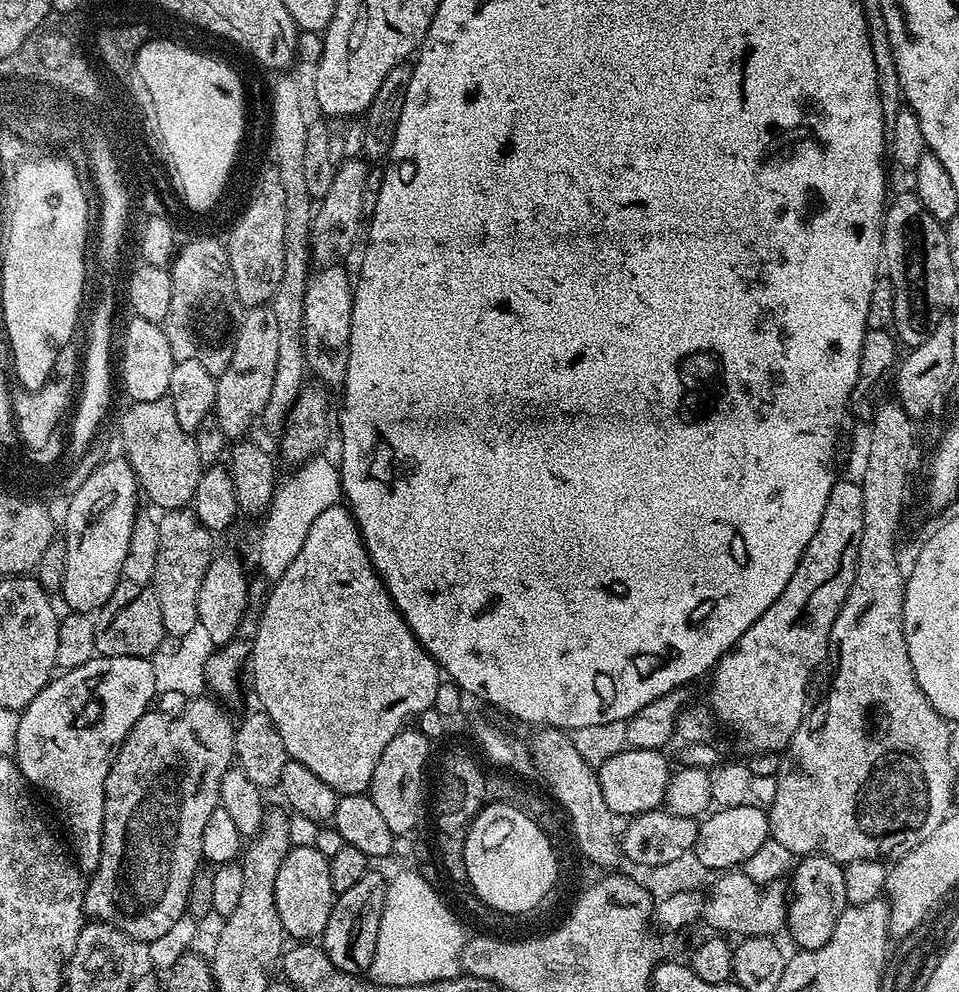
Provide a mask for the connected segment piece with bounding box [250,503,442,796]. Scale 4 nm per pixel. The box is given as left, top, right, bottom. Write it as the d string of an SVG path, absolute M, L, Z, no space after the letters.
M343 503L322 510L322 514L314 518L314 526L310 526L310 534L306 534L306 542L302 542L302 550L298 550L298 558L294 558L294 562L290 562L290 570L286 570L286 574L282 574L282 578L271 585L262 607L264 613L256 624L256 637L250 640L252 688L260 699L259 707L272 720L293 761L306 766L340 796L358 796L367 793L370 782L374 778L374 766L378 766L378 758L382 758L382 750L390 746L390 738L404 731L409 722L415 721L423 711L437 703L436 695L440 692L442 669L435 658L421 646L418 638L410 630L410 626L402 618L402 614L397 610L387 586L380 580L376 567L368 556L368 547L360 537L360 528L356 520Z

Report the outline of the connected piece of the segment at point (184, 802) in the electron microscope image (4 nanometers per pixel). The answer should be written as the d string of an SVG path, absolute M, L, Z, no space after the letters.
M196 698L188 705L180 716L164 716L158 710L149 710L144 713L130 730L130 734L116 750L112 762L112 769L108 772L106 786L104 787L104 825L102 826L102 850L98 858L98 866L90 874L84 889L84 910L93 921L102 924L112 924L119 932L125 932L128 939L133 942L149 942L162 937L166 930L185 916L188 909L188 895L193 881L194 872L202 863L202 830L206 830L206 822L210 814L220 807L220 783L222 774L227 768L233 767L233 735L234 724L228 721L228 716L219 708L215 699L204 700Z

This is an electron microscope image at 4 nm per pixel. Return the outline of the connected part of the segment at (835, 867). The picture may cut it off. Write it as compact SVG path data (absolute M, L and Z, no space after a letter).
M813 854L803 857L795 865L791 876L786 932L789 932L799 949L817 949L829 941L830 934L834 934L834 926L838 926L838 918L849 907L843 867L829 856Z

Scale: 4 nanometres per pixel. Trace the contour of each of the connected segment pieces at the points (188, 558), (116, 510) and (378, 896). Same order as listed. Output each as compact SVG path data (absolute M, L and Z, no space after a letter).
M191 507L174 508L163 513L158 520L158 562L154 562L154 578L151 589L162 606L162 626L165 633L180 635L189 633L198 618L198 590L202 590L202 578L217 551L214 533L202 524Z
M127 459L100 462L86 482L74 489L64 524L66 572L62 595L71 611L95 613L122 582L138 510L138 485Z
M370 870L358 880L357 885L339 893L332 906L330 922L326 922L322 937L322 947L332 963L346 974L356 976L358 972L367 973L372 967L374 954L377 952L382 910L385 908L387 881L386 876Z

